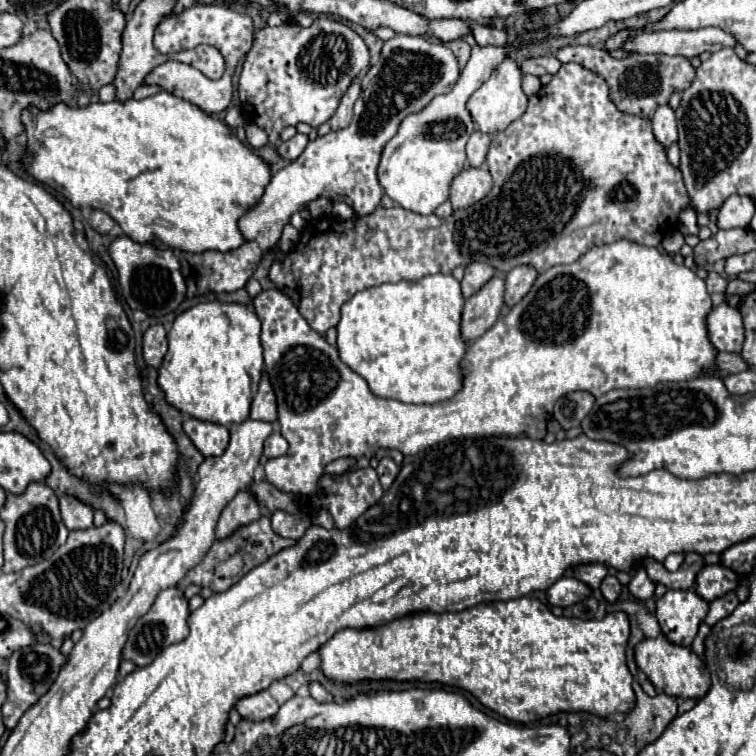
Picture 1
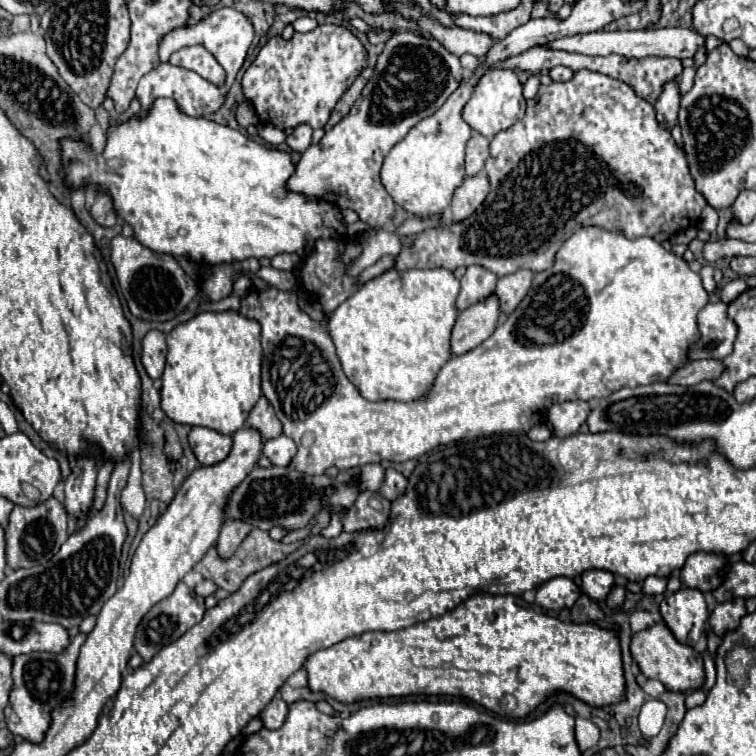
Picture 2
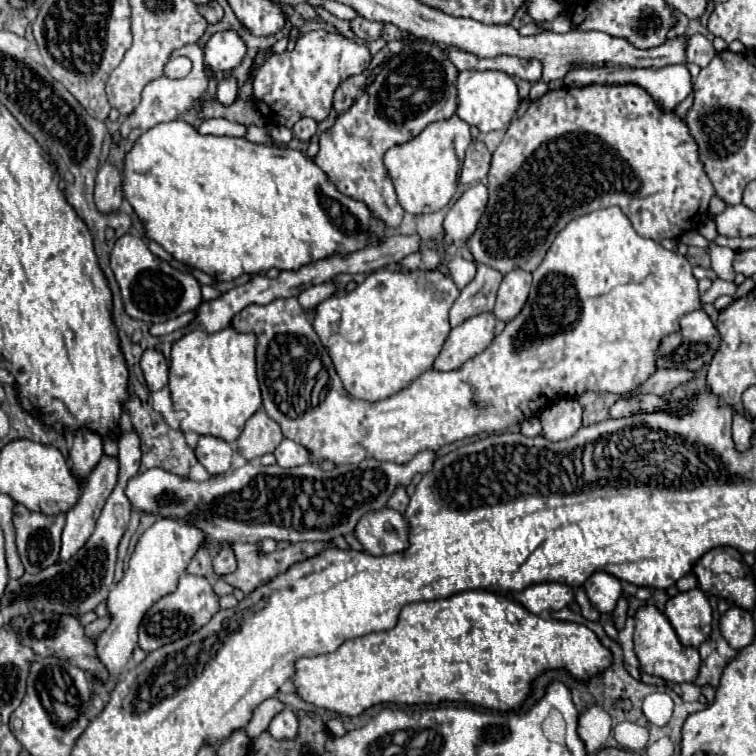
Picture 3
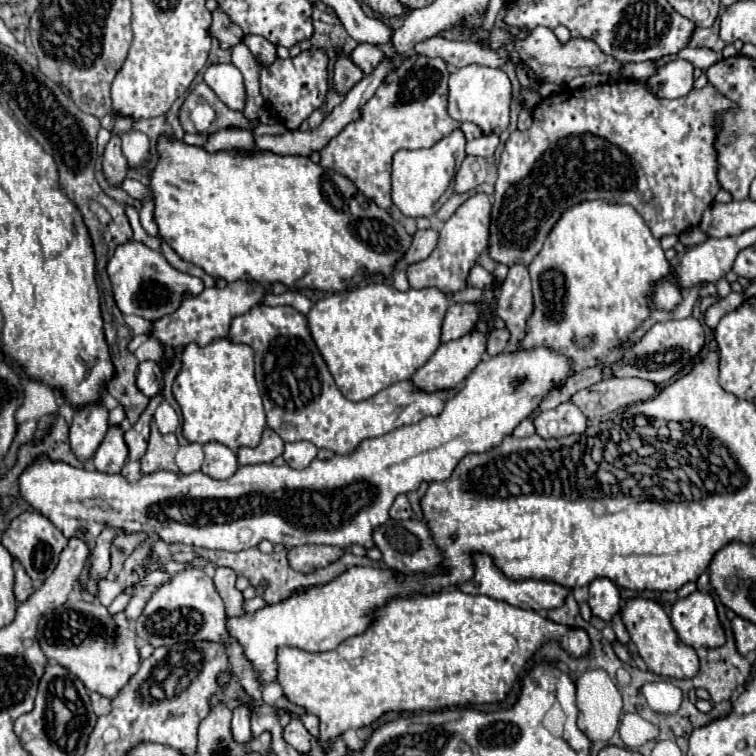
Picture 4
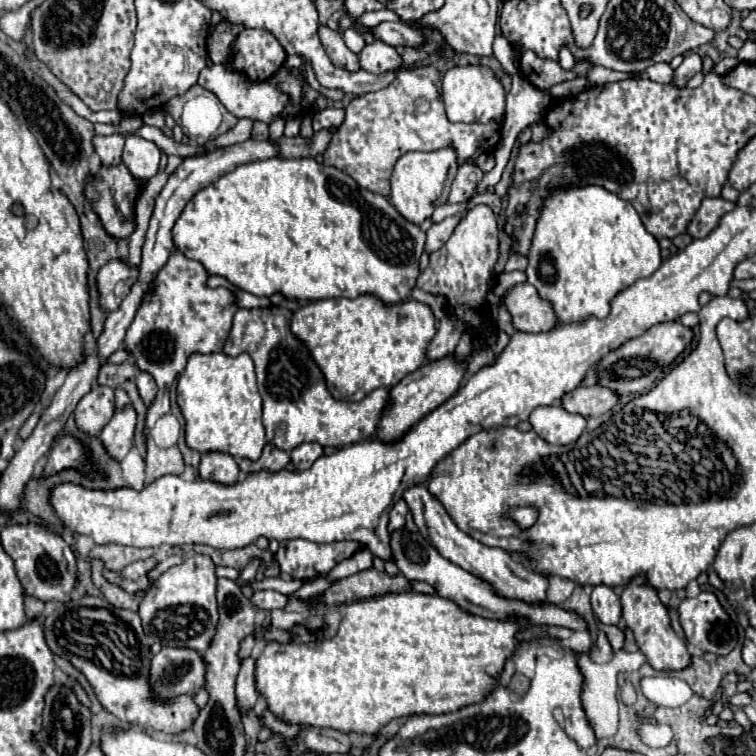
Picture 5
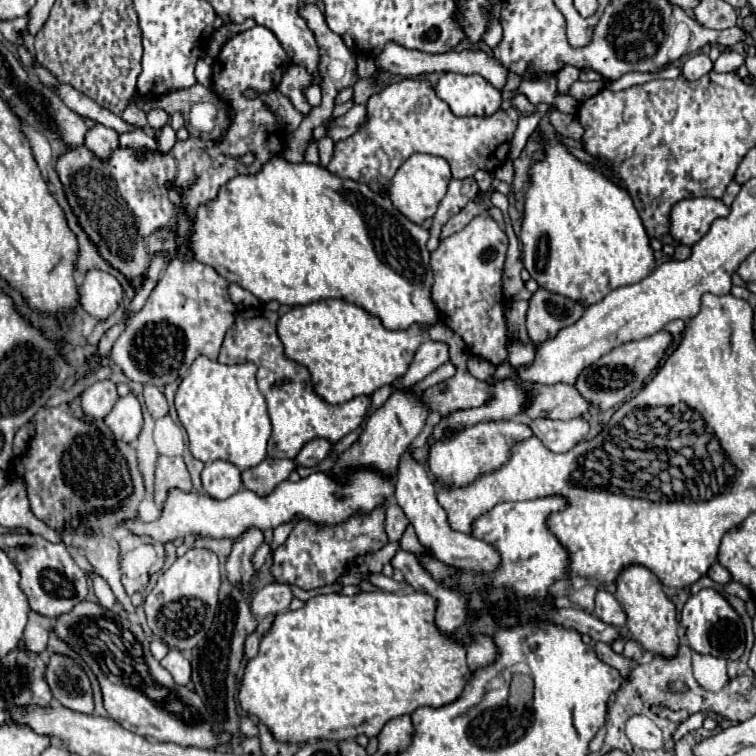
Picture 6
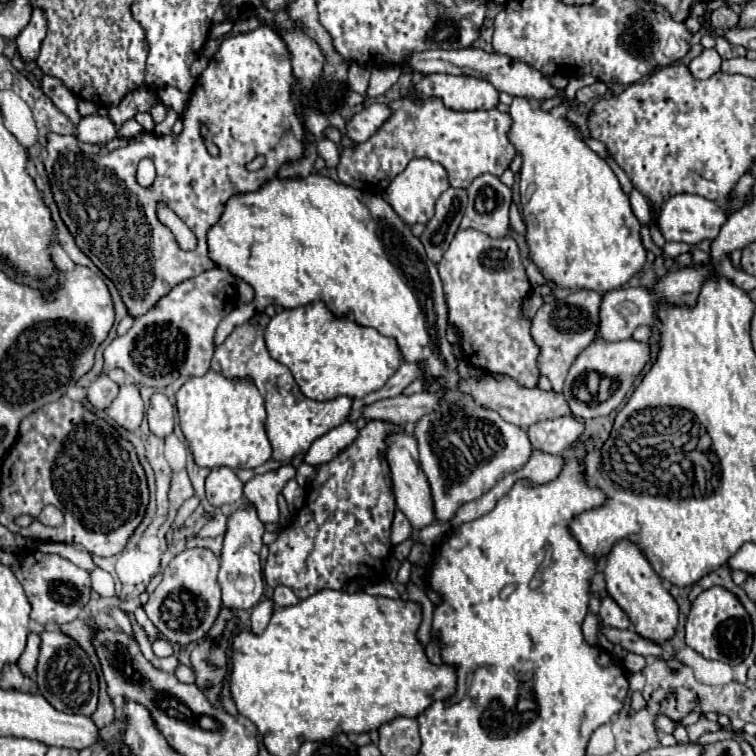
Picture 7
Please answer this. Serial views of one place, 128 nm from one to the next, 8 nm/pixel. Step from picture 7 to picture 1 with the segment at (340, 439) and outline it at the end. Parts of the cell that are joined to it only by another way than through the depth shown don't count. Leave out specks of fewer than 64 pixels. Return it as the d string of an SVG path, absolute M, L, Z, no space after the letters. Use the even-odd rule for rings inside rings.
M272 432L264 442L264 456L266 458L278 458L288 452L288 442L280 432Z

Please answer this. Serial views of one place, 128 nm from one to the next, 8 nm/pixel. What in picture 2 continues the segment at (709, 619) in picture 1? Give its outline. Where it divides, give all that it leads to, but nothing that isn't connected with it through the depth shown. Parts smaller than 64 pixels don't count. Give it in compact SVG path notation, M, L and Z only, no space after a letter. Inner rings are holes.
M730 600L724 604L718 604L714 612L710 614L710 626L718 636L724 636L730 630L736 630L736 624L740 624L740 616L746 616L746 600Z

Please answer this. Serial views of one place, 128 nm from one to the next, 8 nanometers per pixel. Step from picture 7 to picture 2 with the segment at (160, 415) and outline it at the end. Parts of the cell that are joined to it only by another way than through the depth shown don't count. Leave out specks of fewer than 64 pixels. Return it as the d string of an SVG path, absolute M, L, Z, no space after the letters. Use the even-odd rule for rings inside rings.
M150 330L142 342L142 364L152 380L158 380L166 364L166 340L158 330Z

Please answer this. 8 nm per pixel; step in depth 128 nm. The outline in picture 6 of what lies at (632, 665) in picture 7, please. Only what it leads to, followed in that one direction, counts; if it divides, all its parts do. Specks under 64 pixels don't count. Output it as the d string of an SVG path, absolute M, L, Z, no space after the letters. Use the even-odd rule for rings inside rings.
M628 640L626 642L626 646L624 646L624 652L622 652L626 658L630 658L630 660L634 660L634 662L638 662L640 658L642 658L642 654L644 654L644 648L638 644L638 642L634 642L634 640Z

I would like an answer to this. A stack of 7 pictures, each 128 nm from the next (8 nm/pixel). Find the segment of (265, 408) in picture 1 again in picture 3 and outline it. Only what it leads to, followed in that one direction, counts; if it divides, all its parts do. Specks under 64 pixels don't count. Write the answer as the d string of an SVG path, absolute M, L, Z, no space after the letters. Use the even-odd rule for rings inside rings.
M258 410L246 422L236 442L236 448L238 448L238 454L242 454L246 460L254 460L264 454L272 454L276 446L282 442L282 438L284 436L280 426L272 418L268 418L264 410Z

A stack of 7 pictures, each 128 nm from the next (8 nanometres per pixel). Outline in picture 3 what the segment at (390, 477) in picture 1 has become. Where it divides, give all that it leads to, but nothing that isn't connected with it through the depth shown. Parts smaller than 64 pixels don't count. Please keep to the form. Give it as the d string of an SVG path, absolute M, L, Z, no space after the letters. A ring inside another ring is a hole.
M396 488L396 492L392 494L392 498L388 500L388 508L396 510L396 512L404 512L408 508L408 494L406 488Z

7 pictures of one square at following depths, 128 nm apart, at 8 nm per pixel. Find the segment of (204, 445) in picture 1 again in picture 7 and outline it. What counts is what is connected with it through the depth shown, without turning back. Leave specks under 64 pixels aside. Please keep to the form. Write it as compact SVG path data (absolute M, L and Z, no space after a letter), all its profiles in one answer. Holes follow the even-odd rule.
M216 468L206 478L206 500L214 508L238 504L244 496L242 490L244 490L244 484L230 468Z

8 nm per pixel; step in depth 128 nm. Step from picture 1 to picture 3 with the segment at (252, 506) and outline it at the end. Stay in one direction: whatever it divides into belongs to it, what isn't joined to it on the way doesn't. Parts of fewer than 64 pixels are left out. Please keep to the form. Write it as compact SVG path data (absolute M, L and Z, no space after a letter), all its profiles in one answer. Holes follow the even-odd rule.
M222 548L216 556L214 556L214 572L218 576L224 576L228 572L234 572L236 570L236 558L232 554L230 548Z

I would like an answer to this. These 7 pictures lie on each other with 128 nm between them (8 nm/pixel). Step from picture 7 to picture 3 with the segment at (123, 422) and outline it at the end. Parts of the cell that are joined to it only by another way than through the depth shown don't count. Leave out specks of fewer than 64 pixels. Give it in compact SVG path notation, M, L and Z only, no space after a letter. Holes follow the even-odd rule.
M102 456L100 462L96 464L96 468L88 474L86 478L86 486L82 490L82 496L78 500L78 504L66 514L66 526L62 532L62 552L60 552L60 562L70 560L72 556L76 556L76 552L88 542L88 536L92 536L96 520L102 512L104 502L108 500L108 496L112 494L112 488L116 486L116 476L118 476L118 458L114 456Z

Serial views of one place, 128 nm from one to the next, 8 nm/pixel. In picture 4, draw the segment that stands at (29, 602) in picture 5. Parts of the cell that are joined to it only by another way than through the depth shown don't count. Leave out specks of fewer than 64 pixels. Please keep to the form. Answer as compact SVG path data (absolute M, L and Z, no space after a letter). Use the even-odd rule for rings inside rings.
M14 562L14 572L16 572L14 594L16 594L16 600L20 604L24 604L24 600L28 600L28 596L32 596L32 592L36 592L36 586L34 586L32 578L24 572L24 568L18 562Z

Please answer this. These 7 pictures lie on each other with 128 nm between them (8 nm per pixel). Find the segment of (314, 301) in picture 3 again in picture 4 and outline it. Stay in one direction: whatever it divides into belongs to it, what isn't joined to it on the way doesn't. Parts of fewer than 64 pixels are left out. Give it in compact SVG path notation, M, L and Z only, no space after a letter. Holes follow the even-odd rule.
M292 290L284 292L280 296L268 294L268 296L264 296L264 300L260 304L292 304L292 308L296 308L302 314L306 314L312 308L312 302L302 292L292 292Z

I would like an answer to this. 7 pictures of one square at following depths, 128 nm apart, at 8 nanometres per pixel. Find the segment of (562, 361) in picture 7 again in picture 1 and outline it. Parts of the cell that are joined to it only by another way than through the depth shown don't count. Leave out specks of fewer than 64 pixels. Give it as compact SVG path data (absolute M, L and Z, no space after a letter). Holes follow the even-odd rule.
M516 266L514 270L510 270L504 278L506 282L506 294L504 294L504 302L512 308L514 304L518 304L528 290L532 288L534 280L536 280L538 272L532 266Z

